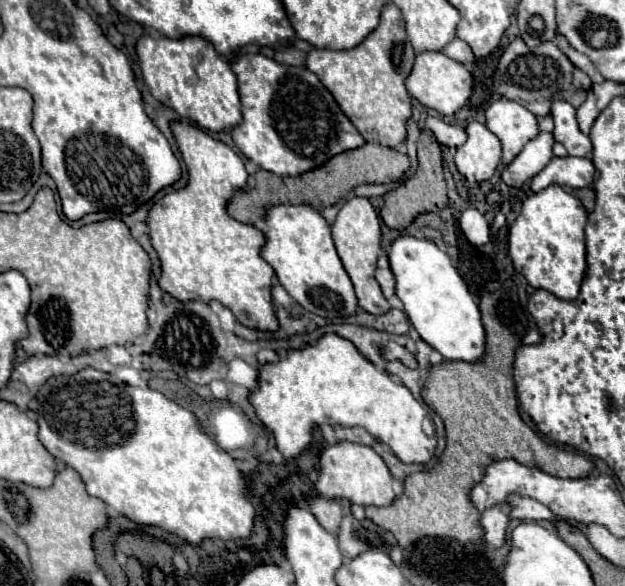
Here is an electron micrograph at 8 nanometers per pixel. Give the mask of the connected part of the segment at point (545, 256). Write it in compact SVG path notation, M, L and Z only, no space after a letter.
M554 184L542 190L540 196L528 196L508 234L508 254L514 270L534 288L544 288L562 300L574 300L586 272L584 226L586 210L582 202L562 186Z

